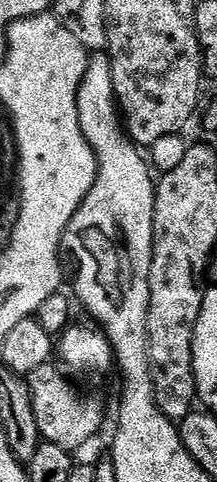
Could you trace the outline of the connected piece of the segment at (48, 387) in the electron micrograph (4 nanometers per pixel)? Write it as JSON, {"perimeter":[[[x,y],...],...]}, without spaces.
{"perimeter":[[[48,364],[37,368],[29,376],[33,416],[37,416],[39,437],[44,442],[52,442],[68,452],[75,452],[78,446],[86,444],[99,434],[103,426],[103,402],[89,395],[79,395],[71,387],[72,379],[58,365]]]}

